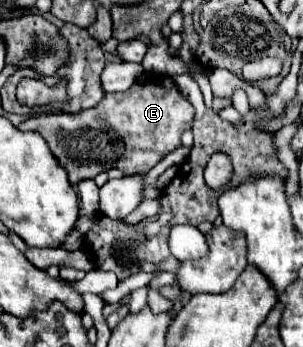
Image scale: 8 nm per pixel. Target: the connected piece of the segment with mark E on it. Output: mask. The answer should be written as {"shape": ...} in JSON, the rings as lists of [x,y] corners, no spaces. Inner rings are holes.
{"shape":[[[144,72],[138,82],[126,90],[108,94],[112,106],[102,110],[102,102],[90,110],[78,114],[40,114],[24,120],[20,130],[36,130],[48,142],[52,154],[68,172],[68,180],[78,184],[84,178],[94,178],[96,174],[118,168],[126,176],[144,174],[154,168],[162,158],[178,148],[180,136],[184,130],[192,128],[194,108],[182,94],[168,74]],[[168,86],[168,92],[166,92]],[[80,162],[90,162],[80,166]]]}

